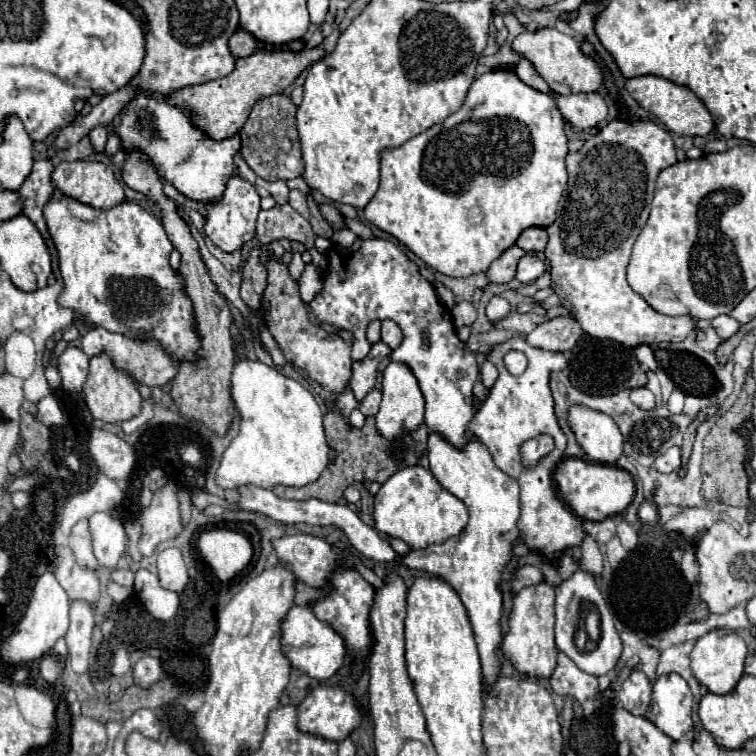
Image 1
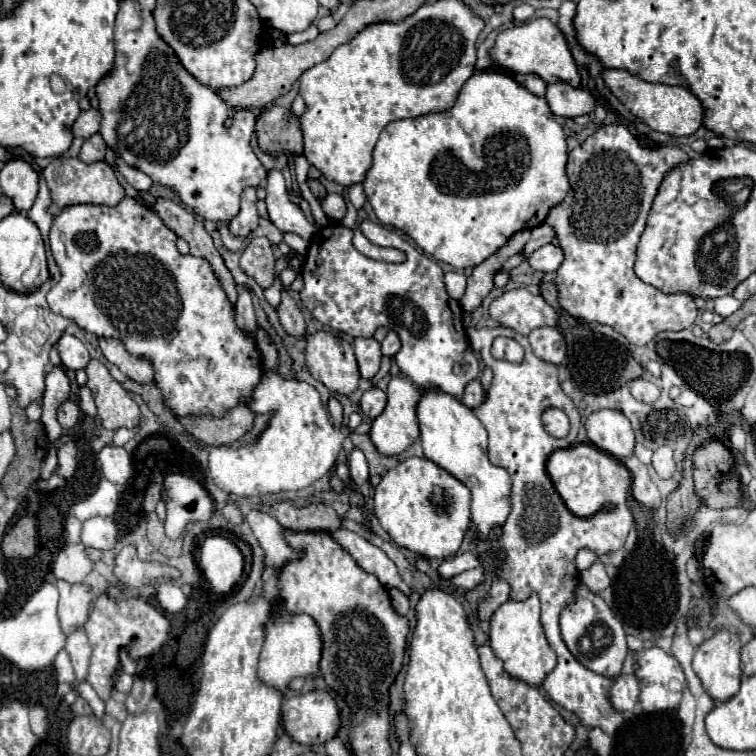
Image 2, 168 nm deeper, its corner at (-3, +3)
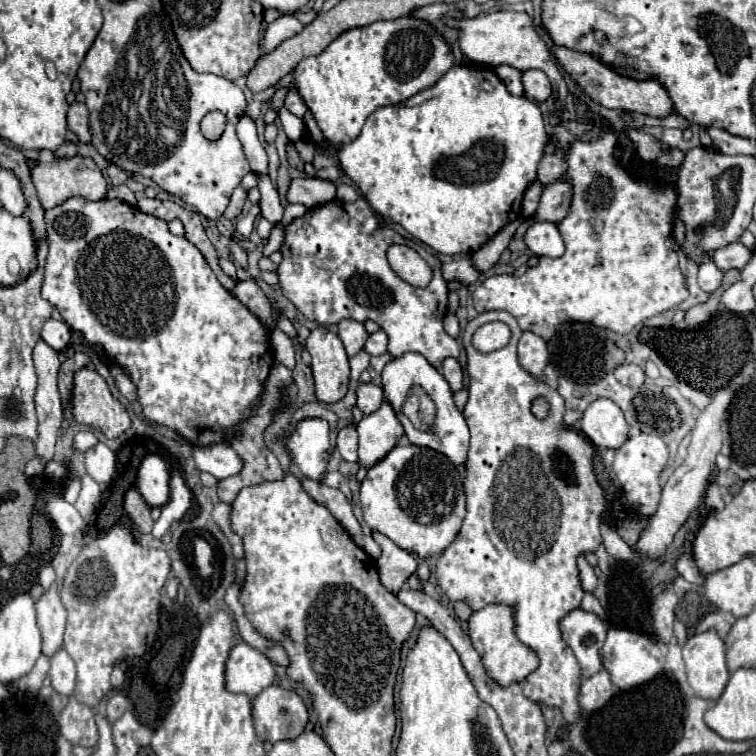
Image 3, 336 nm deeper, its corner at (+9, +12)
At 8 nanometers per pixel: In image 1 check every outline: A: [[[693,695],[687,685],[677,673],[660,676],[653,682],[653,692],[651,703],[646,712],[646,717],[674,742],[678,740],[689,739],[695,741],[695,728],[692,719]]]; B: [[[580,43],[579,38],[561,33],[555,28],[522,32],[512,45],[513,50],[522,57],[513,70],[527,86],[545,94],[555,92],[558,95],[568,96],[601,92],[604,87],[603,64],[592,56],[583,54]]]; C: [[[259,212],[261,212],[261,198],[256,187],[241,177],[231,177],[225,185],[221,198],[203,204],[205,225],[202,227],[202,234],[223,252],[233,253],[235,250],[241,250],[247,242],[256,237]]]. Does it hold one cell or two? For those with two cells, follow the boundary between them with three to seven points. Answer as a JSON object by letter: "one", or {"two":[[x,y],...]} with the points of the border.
{"A":"one","B":{"two":[[522,57],[526,57],[530,61],[551,92]]},"C":"one"}

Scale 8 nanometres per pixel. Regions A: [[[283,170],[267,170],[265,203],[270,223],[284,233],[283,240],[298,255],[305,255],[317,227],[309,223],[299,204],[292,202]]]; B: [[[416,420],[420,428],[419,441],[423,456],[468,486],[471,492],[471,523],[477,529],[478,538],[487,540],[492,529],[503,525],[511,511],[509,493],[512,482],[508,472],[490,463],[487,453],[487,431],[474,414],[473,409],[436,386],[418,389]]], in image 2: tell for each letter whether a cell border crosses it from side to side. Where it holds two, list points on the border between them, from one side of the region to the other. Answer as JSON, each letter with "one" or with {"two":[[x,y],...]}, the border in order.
{"A":{"two":[[283,232],[296,232],[308,242]]},"B":"one"}

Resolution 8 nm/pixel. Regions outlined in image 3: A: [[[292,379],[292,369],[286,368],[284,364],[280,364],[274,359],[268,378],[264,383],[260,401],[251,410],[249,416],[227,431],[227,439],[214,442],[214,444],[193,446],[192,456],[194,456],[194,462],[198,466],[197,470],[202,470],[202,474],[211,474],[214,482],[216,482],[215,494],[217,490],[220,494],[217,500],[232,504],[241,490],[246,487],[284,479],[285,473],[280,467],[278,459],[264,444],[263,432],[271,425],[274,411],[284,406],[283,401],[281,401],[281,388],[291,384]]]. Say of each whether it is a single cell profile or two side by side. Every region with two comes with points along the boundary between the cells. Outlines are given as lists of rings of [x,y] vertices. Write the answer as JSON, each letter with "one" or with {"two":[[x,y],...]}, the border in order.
{"A":{"two":[[227,439],[226,441],[243,462],[243,466],[238,473],[216,482]]}}

